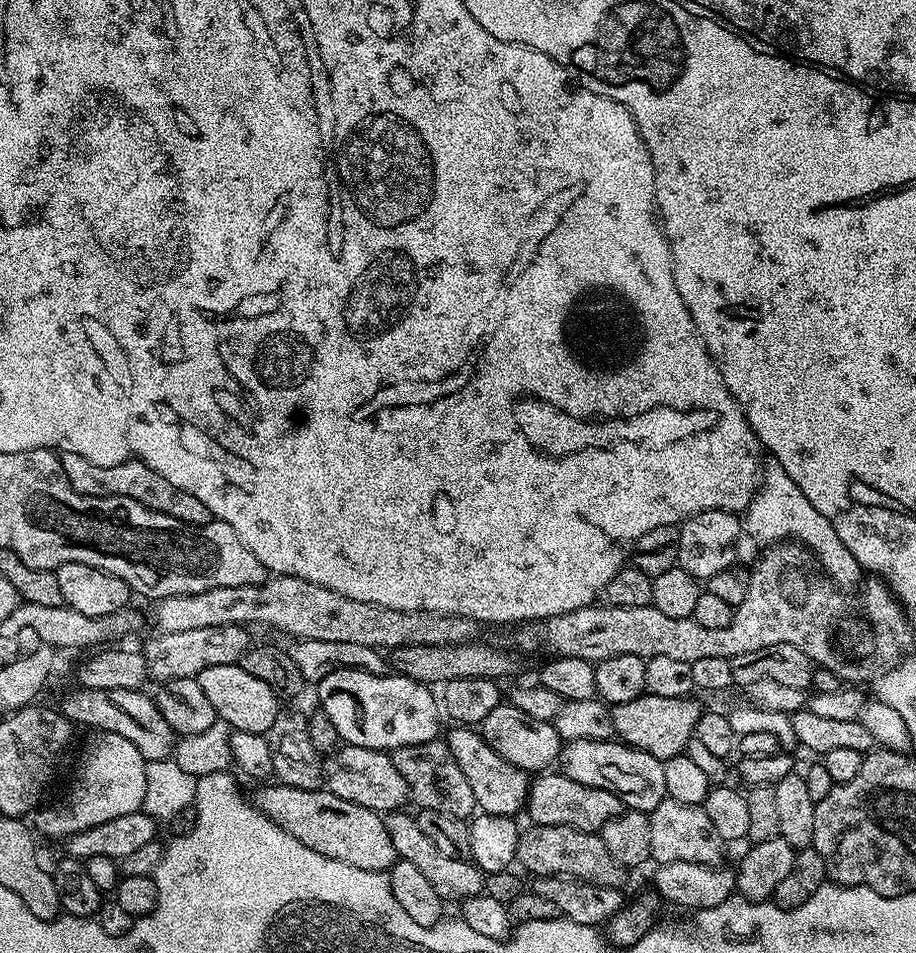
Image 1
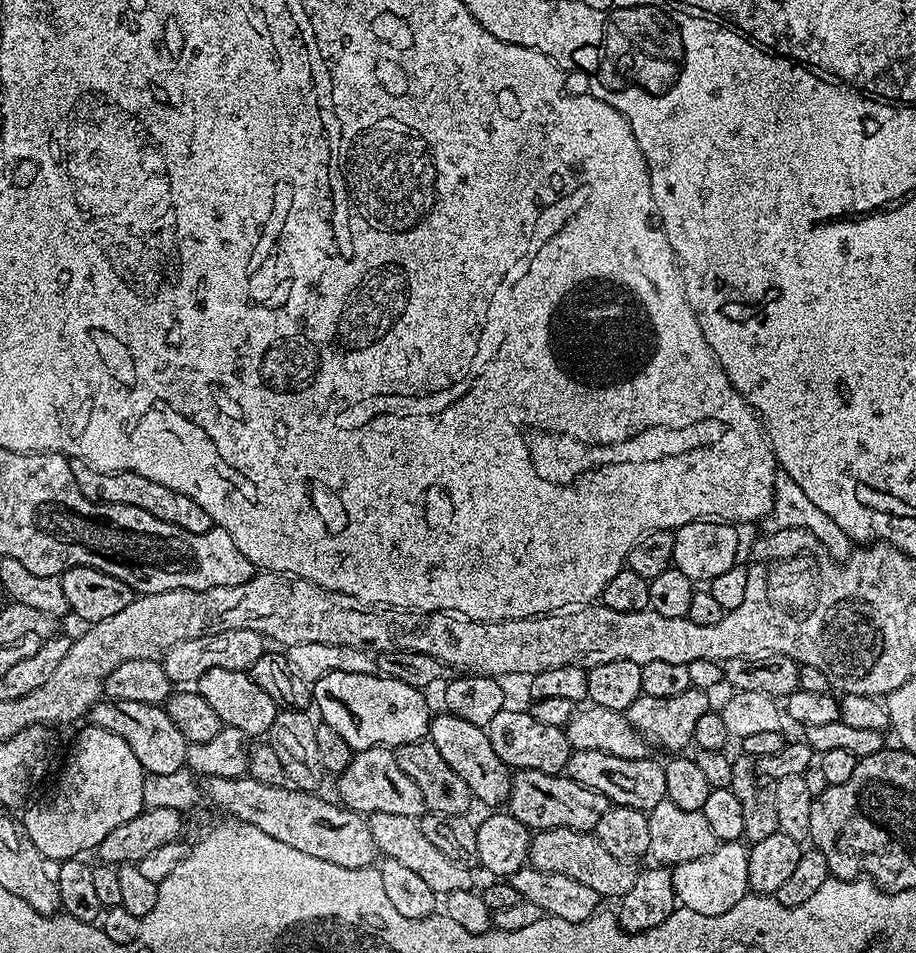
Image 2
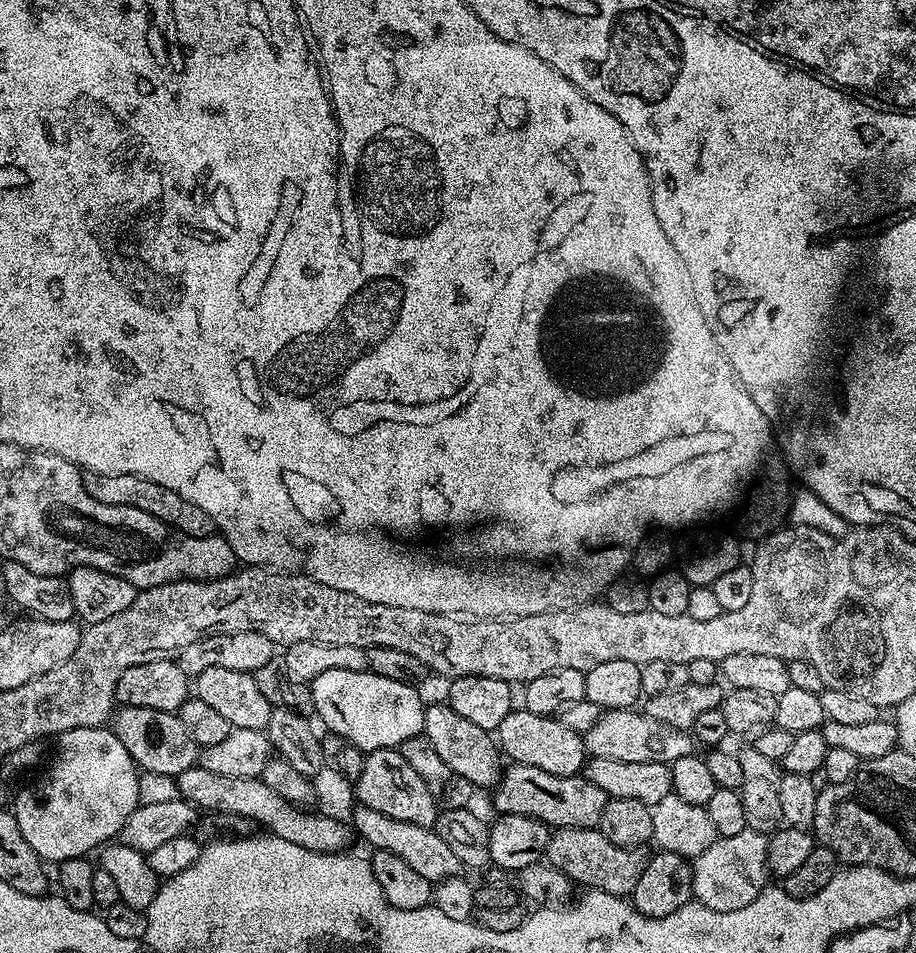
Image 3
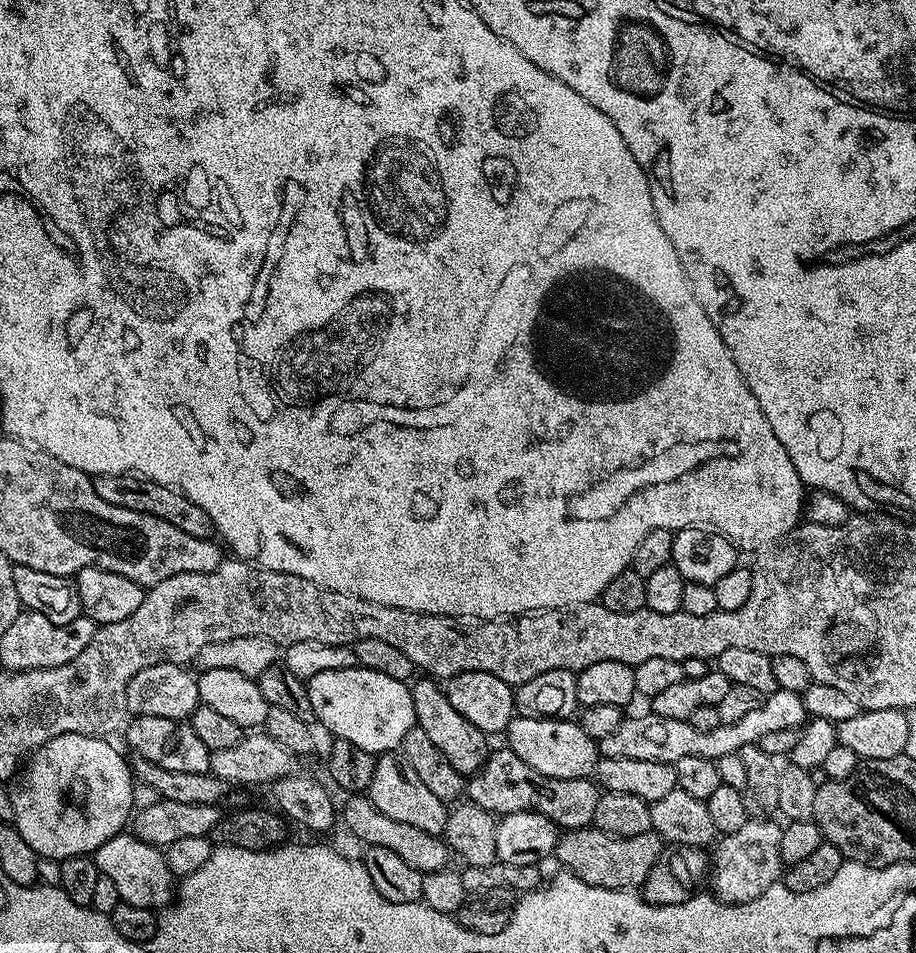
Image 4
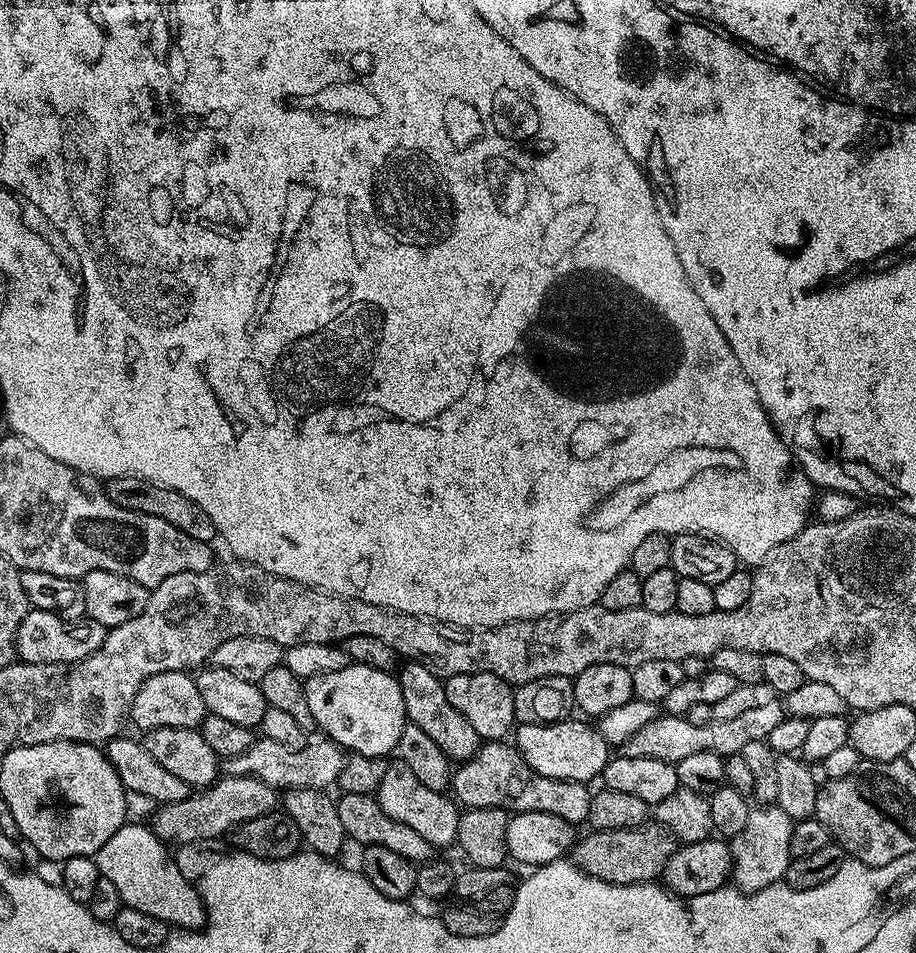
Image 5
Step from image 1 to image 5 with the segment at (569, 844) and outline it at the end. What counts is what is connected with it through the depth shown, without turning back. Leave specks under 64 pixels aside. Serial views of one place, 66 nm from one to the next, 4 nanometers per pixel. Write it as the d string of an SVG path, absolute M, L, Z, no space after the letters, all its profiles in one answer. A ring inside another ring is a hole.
M655 822L645 824L642 830L627 828L613 832L592 830L589 833L589 836L581 835L572 845L571 863L607 884L647 884L655 881L678 846L675 836Z

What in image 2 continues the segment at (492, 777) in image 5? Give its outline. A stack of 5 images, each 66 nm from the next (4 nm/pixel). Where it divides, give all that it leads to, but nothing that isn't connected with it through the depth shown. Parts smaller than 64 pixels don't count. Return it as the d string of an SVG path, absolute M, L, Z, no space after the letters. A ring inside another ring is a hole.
M520 770L512 777L512 793L506 806L512 816L530 830L569 828L575 832L592 832L604 820L610 801L602 794L574 782L566 774L551 776L538 770Z

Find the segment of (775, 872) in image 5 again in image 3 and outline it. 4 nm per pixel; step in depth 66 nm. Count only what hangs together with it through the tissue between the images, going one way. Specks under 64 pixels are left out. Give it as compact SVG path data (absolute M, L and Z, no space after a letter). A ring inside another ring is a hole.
M746 827L742 834L733 836L721 836L712 843L710 850L695 857L691 861L692 866L692 895L702 906L710 910L725 912L726 910L742 910L742 906L750 906L754 898L769 883L768 870L768 836L762 832L756 832L753 828Z

